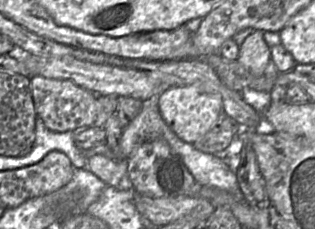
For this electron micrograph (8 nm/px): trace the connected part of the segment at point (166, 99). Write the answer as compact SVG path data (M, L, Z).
M194 85L170 87L157 97L157 101L164 122L182 141L190 144L201 139L223 112L222 100L218 94L205 92L203 87Z

